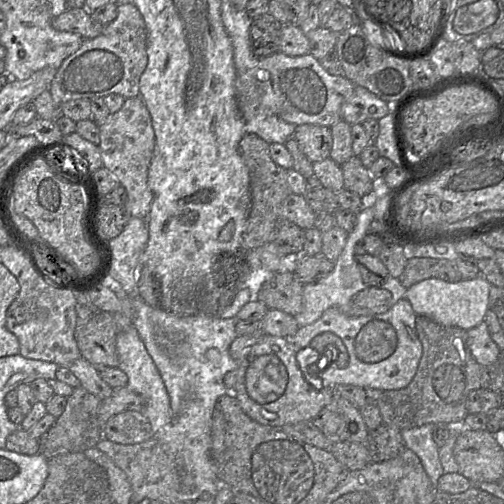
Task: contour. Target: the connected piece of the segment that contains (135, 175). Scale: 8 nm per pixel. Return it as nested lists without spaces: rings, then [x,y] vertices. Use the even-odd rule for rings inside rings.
[[[140,96],[127,98],[122,107],[110,113],[99,126],[102,165],[112,172],[126,190],[124,207],[131,218],[147,219],[153,201],[148,185],[148,170],[155,148],[155,133],[150,113]]]

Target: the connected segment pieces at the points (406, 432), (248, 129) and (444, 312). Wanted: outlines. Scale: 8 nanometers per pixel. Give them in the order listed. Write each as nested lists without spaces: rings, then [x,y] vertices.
[[[425,424],[419,427],[403,429],[401,433],[405,447],[413,451],[419,457],[423,468],[425,469],[430,481],[434,484],[436,490],[436,484],[440,477],[444,474],[444,471],[439,458],[440,447],[437,446],[433,439],[435,429],[435,426],[430,427],[430,424]]]
[[[257,115],[245,123],[245,133],[254,133],[268,144],[285,144],[293,136],[295,128],[276,115]]]
[[[481,275],[473,279],[448,282],[440,278],[429,278],[406,289],[405,299],[417,316],[425,316],[444,326],[469,330],[484,321],[490,309],[492,285]]]

